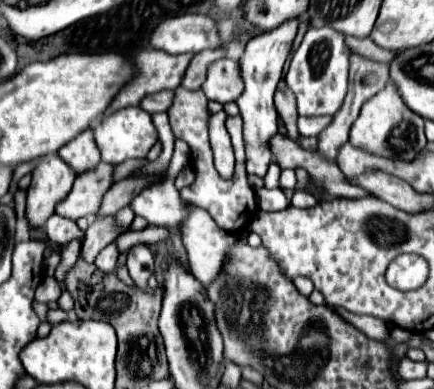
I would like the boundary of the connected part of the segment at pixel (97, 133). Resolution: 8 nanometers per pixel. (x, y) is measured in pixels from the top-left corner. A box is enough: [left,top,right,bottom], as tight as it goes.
[94,107,158,165]

